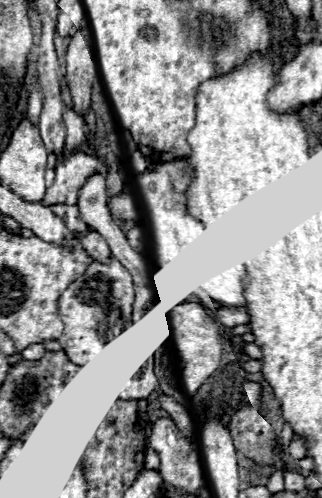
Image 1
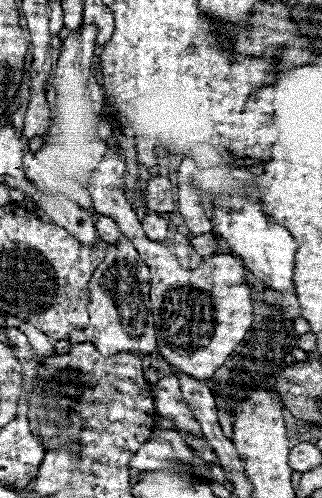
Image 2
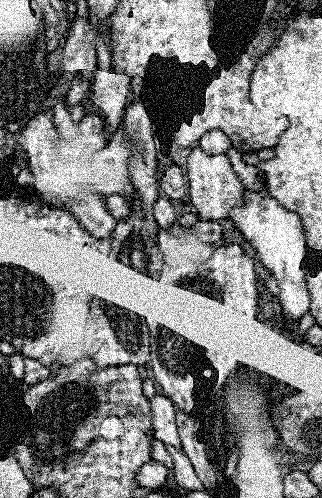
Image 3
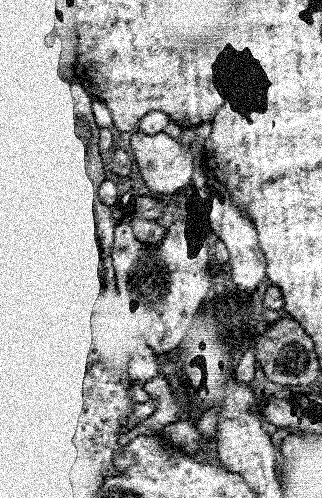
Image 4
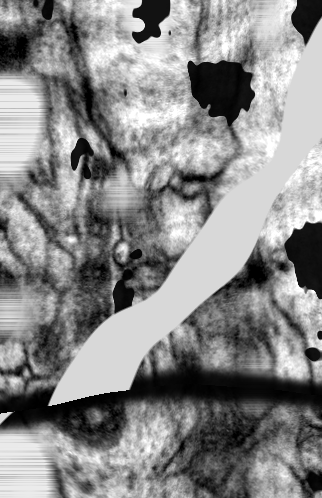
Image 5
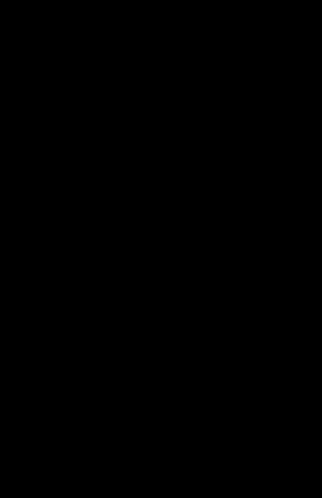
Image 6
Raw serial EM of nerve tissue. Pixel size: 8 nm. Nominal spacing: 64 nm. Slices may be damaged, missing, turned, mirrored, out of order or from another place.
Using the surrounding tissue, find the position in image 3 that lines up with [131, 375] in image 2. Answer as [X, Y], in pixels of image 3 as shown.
[127, 391]

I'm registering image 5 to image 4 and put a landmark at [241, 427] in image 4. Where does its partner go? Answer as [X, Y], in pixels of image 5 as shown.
[272, 470]

